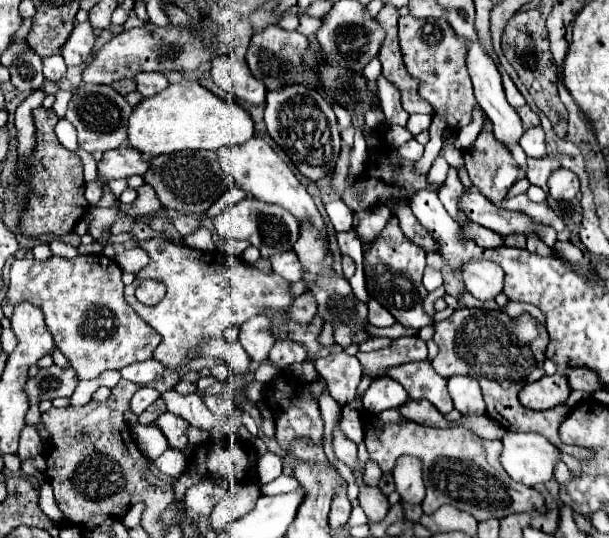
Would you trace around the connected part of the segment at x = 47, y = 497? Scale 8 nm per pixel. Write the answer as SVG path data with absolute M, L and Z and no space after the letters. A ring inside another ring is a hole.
M39 482L39 492L41 492L41 500L39 500L39 504L41 504L41 510L43 510L43 512L45 512L45 514L47 514L47 516L54 522L65 522L65 517L61 510L59 510L55 498L53 498L53 492L47 490L47 488L51 488L51 486Z

